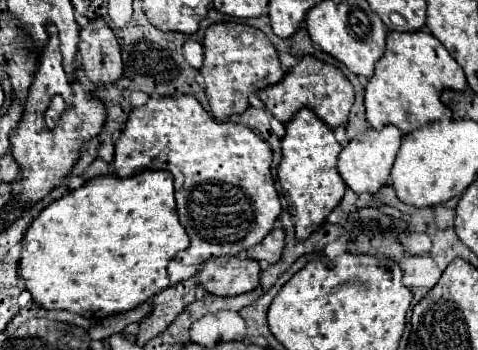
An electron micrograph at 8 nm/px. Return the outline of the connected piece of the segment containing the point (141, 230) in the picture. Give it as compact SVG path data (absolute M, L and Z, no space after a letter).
M141 171L141 173L127 177L127 179L119 179L117 175L99 175L95 179L89 179L83 187L71 191L67 197L55 199L33 219L33 223L29 225L21 243L23 243L23 255L21 255L21 261L19 261L19 275L25 281L25 289L33 295L33 301L39 303L45 309L67 309L67 311L79 313L79 315L87 317L89 321L93 321L93 319L103 319L103 317L113 315L113 313L129 311L129 309L137 307L139 303L147 301L149 297L153 297L155 293L169 287L167 265L179 251L183 251L189 245L189 237L187 237L185 229L181 227L179 217L177 217L173 175L169 171Z

